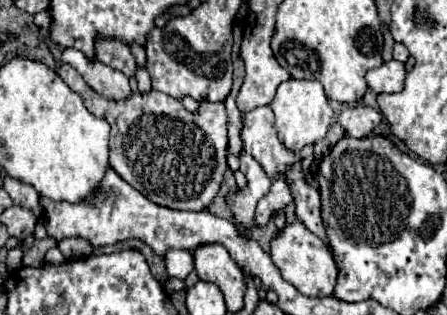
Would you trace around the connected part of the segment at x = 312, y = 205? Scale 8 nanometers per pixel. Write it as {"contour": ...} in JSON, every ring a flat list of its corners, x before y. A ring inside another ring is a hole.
{"contour":[[296,164,294,168,290,168,284,178,290,182,298,220,310,232,314,232,318,238,322,238,322,242,326,242,326,228,324,228,322,218,320,218,320,194,318,194,318,190,314,190,312,186,308,186,304,182,300,164]]}

